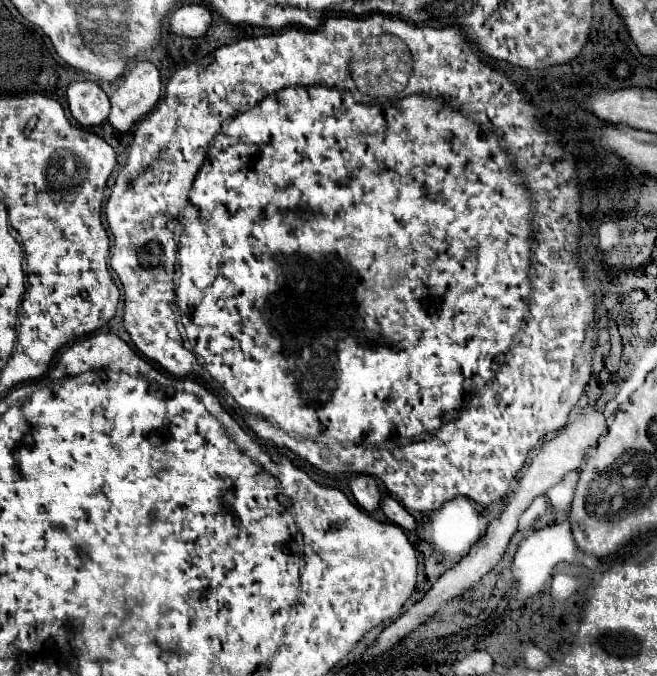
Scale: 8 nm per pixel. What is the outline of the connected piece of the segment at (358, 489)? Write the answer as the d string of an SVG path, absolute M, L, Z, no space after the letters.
M373 476L353 478L351 480L351 492L353 492L357 504L367 512L375 512L381 504L381 492L379 492L377 482L373 480Z

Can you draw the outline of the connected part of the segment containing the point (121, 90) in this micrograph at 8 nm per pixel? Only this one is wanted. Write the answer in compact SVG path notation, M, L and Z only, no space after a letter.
M133 62L133 66L121 76L117 90L111 96L109 124L119 132L127 132L155 108L159 96L159 70L151 62Z

